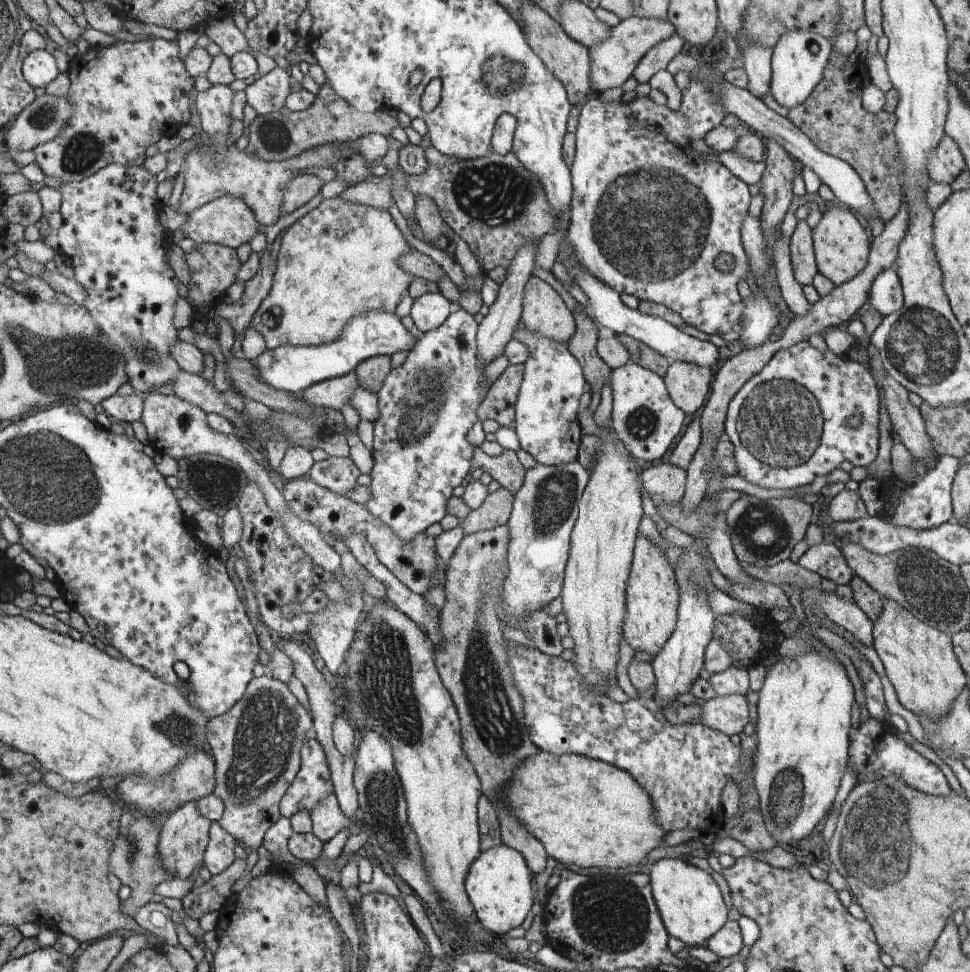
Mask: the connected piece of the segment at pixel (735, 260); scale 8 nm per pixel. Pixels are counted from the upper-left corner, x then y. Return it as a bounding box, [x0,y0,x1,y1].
[566,65,750,342]

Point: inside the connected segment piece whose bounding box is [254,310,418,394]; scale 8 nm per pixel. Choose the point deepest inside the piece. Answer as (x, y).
(289, 368)

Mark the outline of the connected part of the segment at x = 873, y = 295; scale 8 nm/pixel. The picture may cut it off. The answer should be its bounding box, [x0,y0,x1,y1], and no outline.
[869,268,903,317]

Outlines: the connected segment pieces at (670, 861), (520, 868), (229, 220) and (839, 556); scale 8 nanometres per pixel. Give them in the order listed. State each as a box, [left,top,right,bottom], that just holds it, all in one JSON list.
[[650,858,728,946],[465,843,534,934],[181,195,259,249],[798,538,855,585]]

